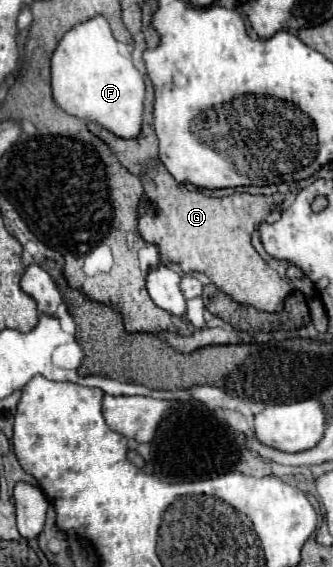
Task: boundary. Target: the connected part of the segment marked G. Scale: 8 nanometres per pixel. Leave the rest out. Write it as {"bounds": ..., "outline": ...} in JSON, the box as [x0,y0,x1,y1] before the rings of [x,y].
{"bounds":[96,80,292,312],"outline":[[[146,80],[144,124],[140,136],[134,140],[124,140],[116,138],[106,128],[100,128],[100,132],[96,134],[110,146],[120,164],[142,180],[144,194],[138,206],[140,236],[144,238],[144,242],[158,248],[162,264],[182,264],[182,268],[172,268],[174,272],[204,272],[232,300],[254,306],[262,312],[280,312],[292,288],[288,280],[280,278],[276,270],[272,270],[260,258],[260,254],[250,242],[252,232],[270,214],[272,204],[266,196],[252,196],[240,192],[224,198],[210,198],[204,196],[200,190],[188,190],[184,184],[178,184],[166,172],[164,164],[158,158],[158,140],[152,128],[152,110],[154,90],[150,80]]]}

